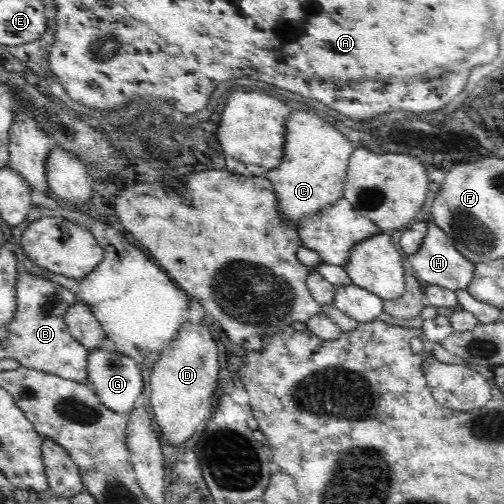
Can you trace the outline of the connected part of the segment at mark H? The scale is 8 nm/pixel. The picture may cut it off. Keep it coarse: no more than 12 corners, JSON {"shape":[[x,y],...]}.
{"shape":[[436,224],[409,255],[416,278],[467,290],[475,264]]}

